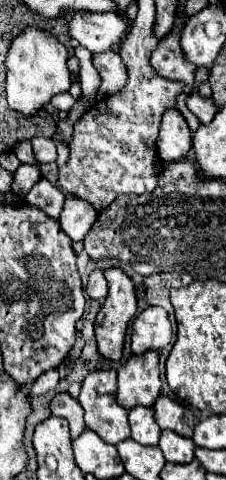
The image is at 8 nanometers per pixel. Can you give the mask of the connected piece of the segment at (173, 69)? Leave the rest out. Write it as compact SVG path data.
M176 20L174 30L160 40L156 52L150 58L150 64L156 68L156 72L164 78L176 80L186 84L188 92L194 90L194 70L196 66L184 56L182 48L180 48L180 32L178 28L182 28L182 22Z

